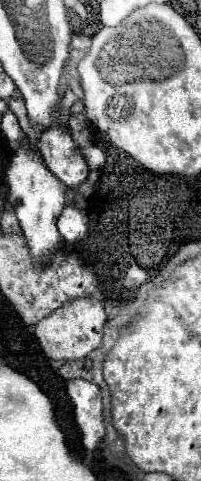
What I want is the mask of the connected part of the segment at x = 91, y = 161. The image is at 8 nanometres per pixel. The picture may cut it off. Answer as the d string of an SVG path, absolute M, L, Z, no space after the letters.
M90 146L90 148L80 148L82 156L86 158L88 162L88 168L94 170L94 168L100 168L104 162L106 162L106 154L98 148L98 146Z

